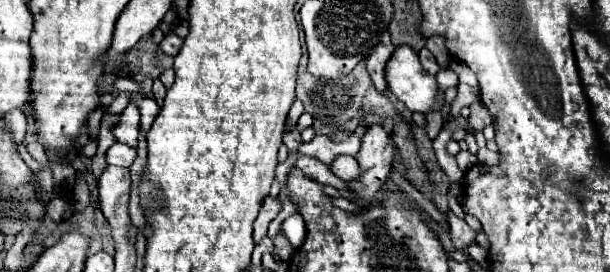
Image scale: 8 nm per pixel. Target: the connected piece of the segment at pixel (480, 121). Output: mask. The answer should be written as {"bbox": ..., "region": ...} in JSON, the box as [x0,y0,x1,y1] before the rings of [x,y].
{"bbox":[470,101,492,131],"region":[[[480,101],[470,105],[470,125],[474,127],[474,131],[482,131],[490,123],[492,123],[490,121],[490,113],[486,111],[486,107],[480,105]]]}

